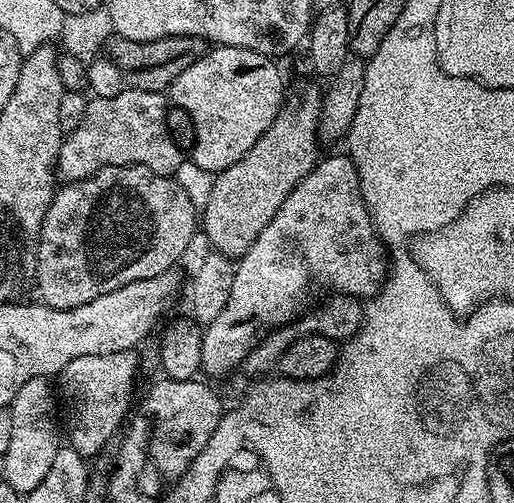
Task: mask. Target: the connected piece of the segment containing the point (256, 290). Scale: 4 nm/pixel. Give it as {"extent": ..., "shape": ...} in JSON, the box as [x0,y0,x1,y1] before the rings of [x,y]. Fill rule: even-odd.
{"extent":[202,153,390,375],"shape":[[[348,153],[321,158],[316,168],[300,180],[282,201],[278,213],[258,233],[244,255],[235,264],[234,285],[230,285],[230,301],[226,309],[203,328],[202,371],[208,375],[228,375],[243,364],[244,358],[277,327],[285,326],[303,316],[313,306],[312,298],[319,291],[353,297],[371,297],[384,286],[390,275],[388,249],[372,226],[371,217],[360,195],[360,174]]]}

